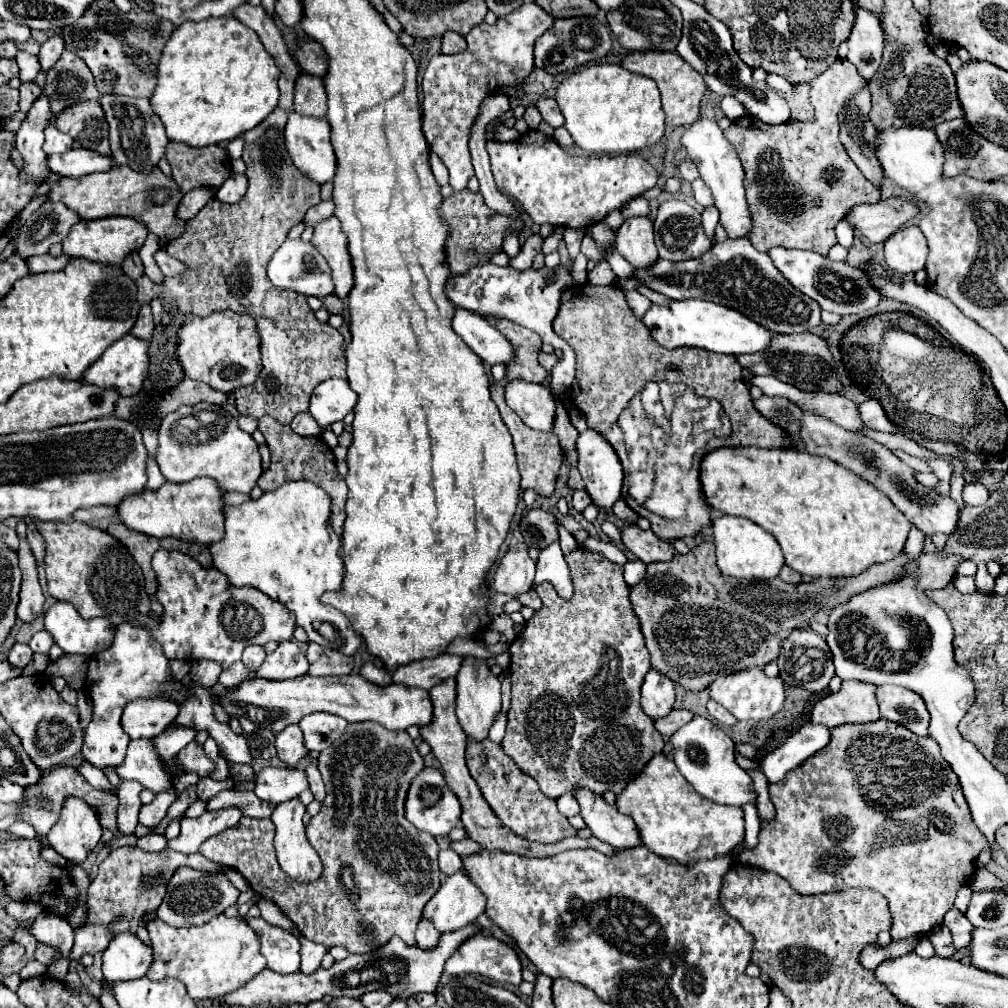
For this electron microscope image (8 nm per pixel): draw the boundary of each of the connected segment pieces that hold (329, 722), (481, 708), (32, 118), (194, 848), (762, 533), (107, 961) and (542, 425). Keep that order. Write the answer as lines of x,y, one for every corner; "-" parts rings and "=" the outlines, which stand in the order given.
312,712
304,716
298,722
302,734
304,734
304,744
308,750
322,752
328,748
334,740
338,740
348,726
348,722
340,716
328,714
328,712
=
470,656
466,660
468,660
468,664
464,664
464,668
460,668
460,676
456,678
456,682
458,682
456,716
458,716
458,722
460,722
462,730
466,732
466,736
474,738
476,742
482,742
484,738
488,738
488,730
496,722
498,712
500,712
500,680
490,674
486,662
470,658
=
42,92
42,96
28,110
26,120
22,122
22,126
20,126
18,134
16,134
16,148
20,150
20,154
26,160
26,168
22,170
22,178
24,180
36,180
36,182
46,182
48,180
50,170
44,164
46,162
46,154
42,150
42,144
44,144
44,130
52,124
52,120
54,120
54,114
52,114
52,108
50,108
50,96
46,92
=
224,808
216,812
206,812
200,818
182,818
182,832
178,838
168,840
168,848
182,854
198,852
204,840
216,836
218,832
232,828
240,820
242,812
238,808
=
718,514
712,522
714,530
714,544
716,544
716,560
720,572
726,576
734,578
776,578
780,568
784,566
784,556
782,550
772,534
768,534
764,528
758,524
738,518
738,516
728,516
728,514
=
132,932
114,936
102,954
102,972
110,982
126,982
146,976
152,966
152,946
=
514,380
506,386
506,404
532,430
552,430
556,418
556,404
550,390
542,384

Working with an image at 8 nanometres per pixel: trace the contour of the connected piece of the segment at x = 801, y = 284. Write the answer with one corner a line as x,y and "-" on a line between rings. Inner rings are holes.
770,248
768,256
772,258
778,272
802,294
810,296
820,304
822,310
836,312
840,316
862,314
870,308
876,308
880,302
880,292
872,286
870,278
860,270
846,262
832,262
830,258
816,254
812,250
786,250
786,248

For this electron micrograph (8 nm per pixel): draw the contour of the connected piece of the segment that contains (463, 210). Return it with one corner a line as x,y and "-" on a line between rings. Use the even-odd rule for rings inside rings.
464,190
460,194
452,194
442,202
442,208
438,210
440,216
448,222
448,240
446,240
446,260
450,264
452,274
464,274
472,264
488,262
494,252
502,250
502,238
504,232
510,228
522,230
522,220
506,220
506,216
500,216
492,212
482,196
478,192

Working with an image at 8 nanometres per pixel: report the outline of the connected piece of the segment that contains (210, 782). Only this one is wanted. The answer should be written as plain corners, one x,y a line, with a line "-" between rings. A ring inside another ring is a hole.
205,777
197,783
197,795
204,801
208,801
222,790
232,789
235,787
235,782
231,778
226,778
223,781
215,781
210,777

